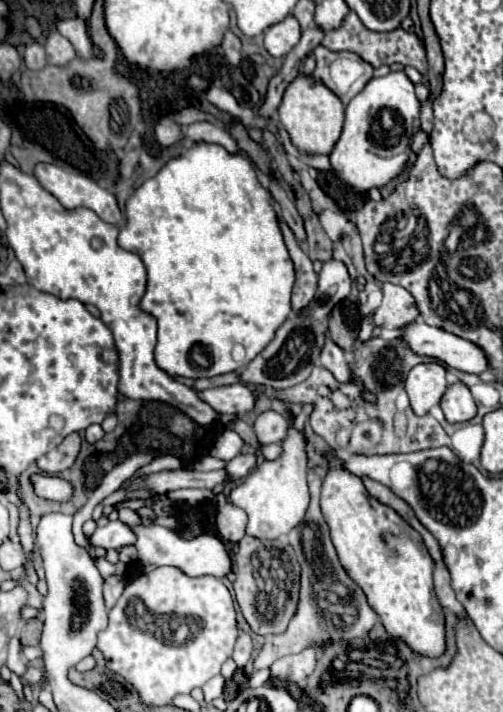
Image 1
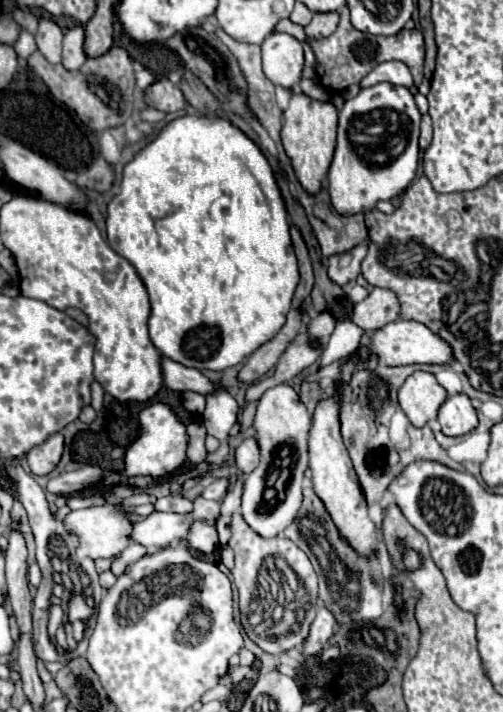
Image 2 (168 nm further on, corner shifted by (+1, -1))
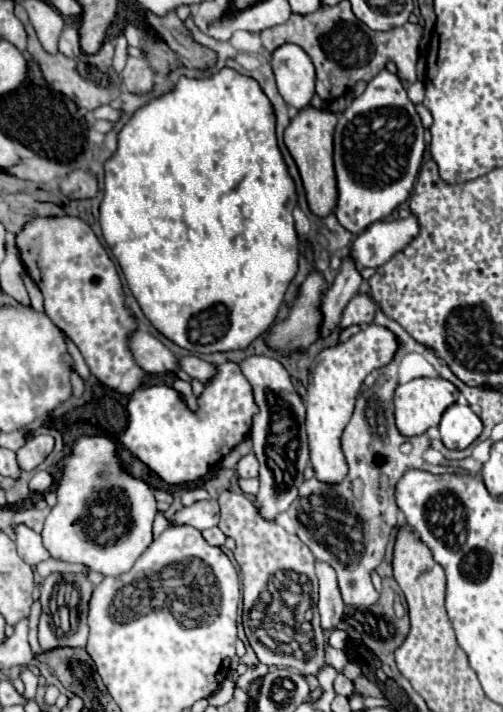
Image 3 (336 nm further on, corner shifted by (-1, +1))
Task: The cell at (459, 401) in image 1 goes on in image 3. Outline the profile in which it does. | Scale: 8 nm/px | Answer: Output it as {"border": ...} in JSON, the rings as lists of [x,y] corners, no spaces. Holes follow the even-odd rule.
{"border":[[[454,402],[446,408],[438,428],[446,448],[462,450],[480,436],[482,420],[474,414],[474,410],[468,404]]]}

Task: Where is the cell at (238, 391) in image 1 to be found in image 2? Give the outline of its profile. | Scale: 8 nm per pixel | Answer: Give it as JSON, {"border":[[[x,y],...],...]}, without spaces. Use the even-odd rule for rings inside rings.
{"border":[[[166,356],[160,358],[160,368],[162,368],[164,384],[170,390],[176,390],[176,392],[194,390],[194,392],[200,392],[204,396],[214,390],[212,382],[200,370],[196,370],[196,368],[182,366],[180,362],[174,362],[174,360],[166,358]]]}

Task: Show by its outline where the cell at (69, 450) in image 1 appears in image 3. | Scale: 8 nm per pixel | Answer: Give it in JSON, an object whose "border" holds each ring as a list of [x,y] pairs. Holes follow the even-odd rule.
{"border":[[[48,434],[42,436],[32,436],[28,438],[28,442],[24,444],[24,448],[20,448],[16,452],[18,456],[18,464],[22,470],[34,470],[36,466],[40,466],[46,456],[54,450],[54,438]]]}

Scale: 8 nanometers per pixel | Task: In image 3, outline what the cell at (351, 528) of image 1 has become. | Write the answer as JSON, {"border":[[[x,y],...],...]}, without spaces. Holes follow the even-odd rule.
{"border":[[[370,324],[354,334],[348,342],[336,344],[334,348],[324,348],[314,364],[312,376],[308,384],[308,400],[306,400],[306,430],[308,430],[308,444],[310,444],[310,460],[316,472],[316,478],[326,484],[338,484],[348,474],[346,456],[340,446],[342,430],[348,424],[356,394],[364,382],[364,378],[378,368],[388,366],[396,352],[398,352],[398,338],[386,326]]]}

